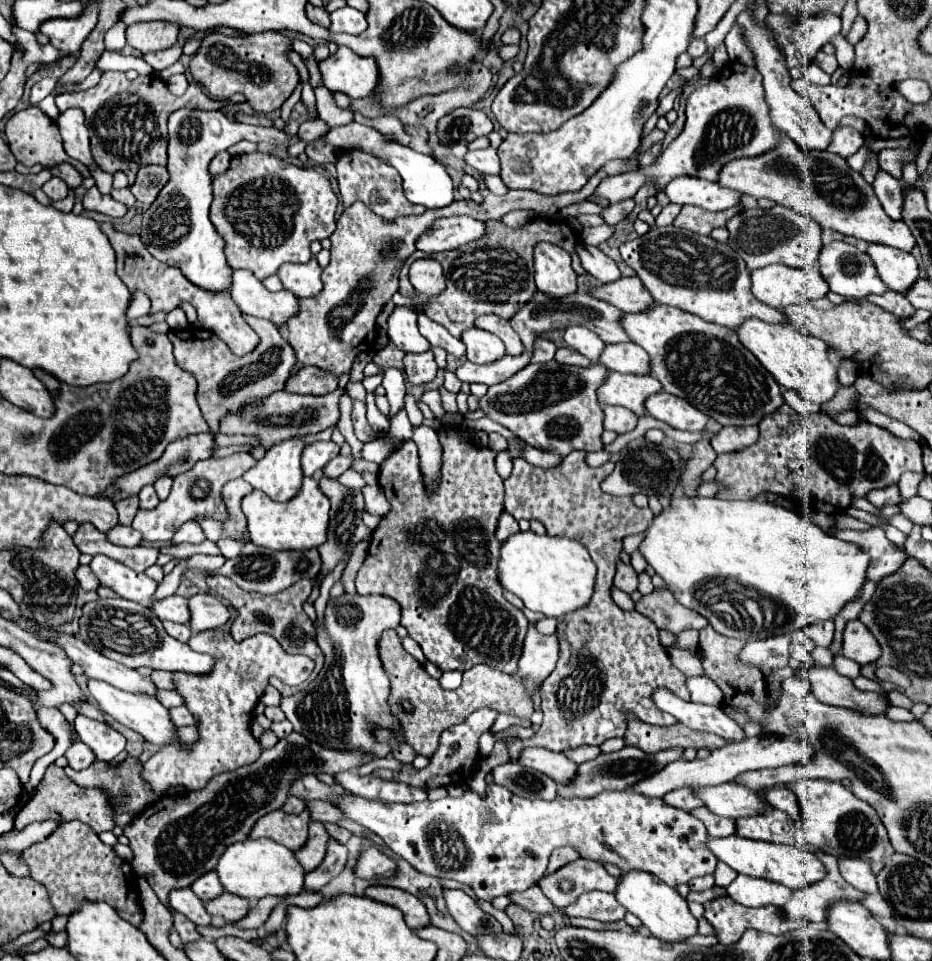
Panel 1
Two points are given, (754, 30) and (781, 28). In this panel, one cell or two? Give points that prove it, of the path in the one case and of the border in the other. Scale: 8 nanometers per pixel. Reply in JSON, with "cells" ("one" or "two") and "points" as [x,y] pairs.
{"cells":"two","points":[[764,22],[766,27],[772,32],[774,41],[780,48],[784,56],[784,63],[789,70]]}

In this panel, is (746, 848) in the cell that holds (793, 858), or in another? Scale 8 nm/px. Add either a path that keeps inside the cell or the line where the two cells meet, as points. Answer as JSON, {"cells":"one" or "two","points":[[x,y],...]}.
{"cells":"one","points":[[769,851]]}

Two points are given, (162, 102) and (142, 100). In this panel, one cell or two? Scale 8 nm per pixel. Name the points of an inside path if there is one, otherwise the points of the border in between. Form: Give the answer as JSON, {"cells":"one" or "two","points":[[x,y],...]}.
{"cells":"one","points":[[152,97]]}

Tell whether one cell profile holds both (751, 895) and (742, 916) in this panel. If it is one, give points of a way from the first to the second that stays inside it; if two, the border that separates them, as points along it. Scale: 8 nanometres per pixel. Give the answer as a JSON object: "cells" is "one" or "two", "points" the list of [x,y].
{"cells":"two","points":[[727,896],[731,897],[734,901],[740,903],[740,905],[745,905],[749,908],[765,907],[766,905],[775,905],[783,908]]}

